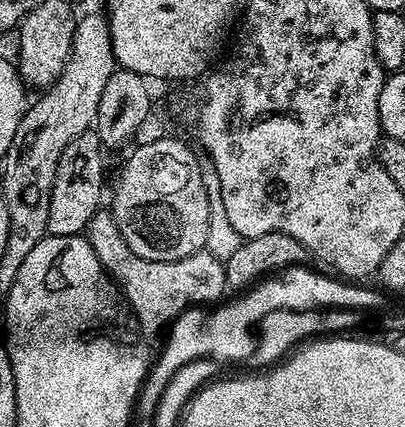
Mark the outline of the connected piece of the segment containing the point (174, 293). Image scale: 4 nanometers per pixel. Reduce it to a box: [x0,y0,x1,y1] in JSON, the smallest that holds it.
[86,212,228,340]

